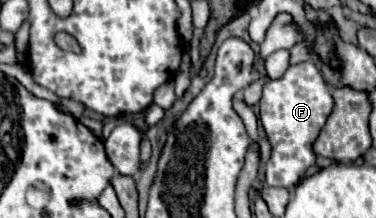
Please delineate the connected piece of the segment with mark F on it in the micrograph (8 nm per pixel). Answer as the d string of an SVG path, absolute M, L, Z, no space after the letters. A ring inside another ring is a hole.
M300 62L290 66L282 78L268 80L264 84L264 92L258 106L262 128L266 130L268 142L272 146L272 154L266 164L266 184L292 188L316 162L312 144L316 142L316 136L320 134L324 122L334 108L334 98L328 90L328 84L324 84L324 78L320 76L316 64Z

